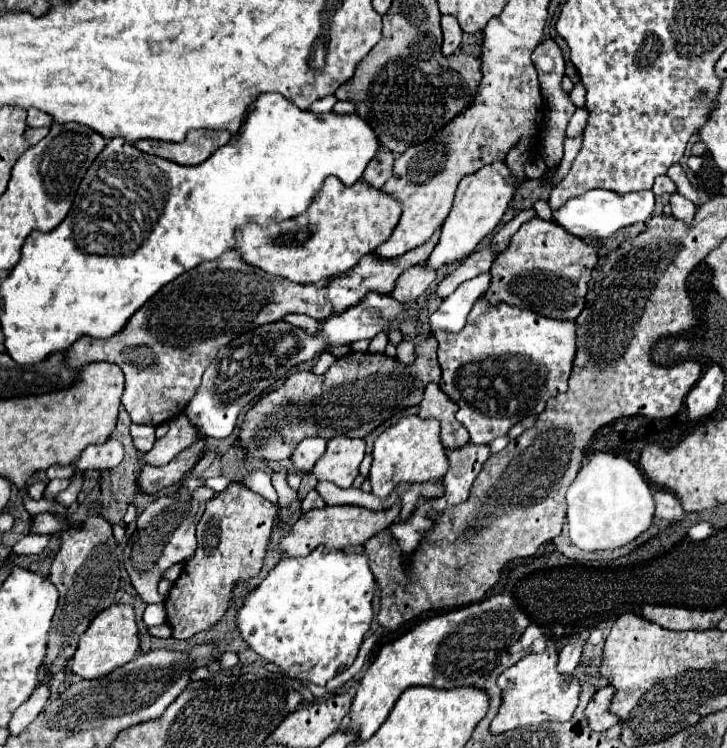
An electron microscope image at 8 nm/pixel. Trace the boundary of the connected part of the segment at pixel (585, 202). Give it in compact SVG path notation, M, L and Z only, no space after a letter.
M591 190L581 196L575 196L567 200L561 208L553 210L553 222L565 228L569 234L579 238L607 238L615 234L619 228L625 228L635 222L645 222L655 208L655 196L651 190L631 192L625 196L619 196L611 190Z

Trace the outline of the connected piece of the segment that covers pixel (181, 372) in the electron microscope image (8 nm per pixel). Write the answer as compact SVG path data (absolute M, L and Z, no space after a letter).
M439 228L435 230L435 236L431 236L431 240L427 240L427 244L413 248L403 256L397 256L391 260L377 260L375 256L367 254L367 256L363 256L363 262L359 262L355 268L351 268L351 272L331 278L331 280L321 280L319 284L291 284L289 280L281 280L277 276L265 274L263 270L245 264L243 260L239 260L237 252L229 250L223 256L219 256L217 260L203 262L197 268L175 278L171 284L163 286L143 308L139 308L135 312L135 316L129 320L127 328L121 330L119 334L115 334L111 338L103 338L103 340L89 338L89 336L79 338L67 350L67 366L79 370L91 362L117 364L121 368L121 372L125 374L123 406L129 412L131 420L137 424L159 426L185 410L187 402L193 398L197 386L201 384L201 376L203 376L205 368L217 356L217 350L227 346L237 334L243 334L251 328L259 328L263 324L279 322L287 314L307 314L315 320L325 320L327 316L333 316L335 312L345 312L347 308L353 308L359 300L363 300L363 296L367 296L369 290L379 292L379 294L391 294L397 278L407 268L423 264L423 260L427 260L429 252L435 248L437 240L439 240Z

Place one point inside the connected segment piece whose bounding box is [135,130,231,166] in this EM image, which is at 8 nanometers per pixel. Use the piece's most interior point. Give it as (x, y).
(199, 145)

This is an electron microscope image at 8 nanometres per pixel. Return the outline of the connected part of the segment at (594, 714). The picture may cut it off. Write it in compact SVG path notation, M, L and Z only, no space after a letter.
M605 686L593 694L593 698L585 710L591 730L597 730L597 732L609 730L613 724L619 722L619 716L609 712L613 696L615 696L615 688L611 688L611 686Z

